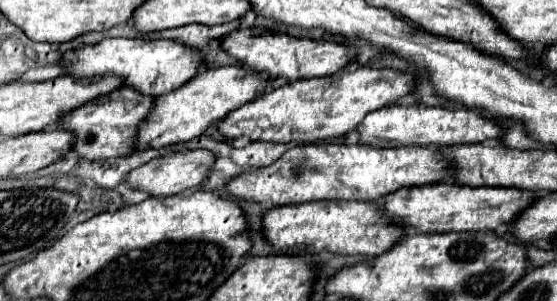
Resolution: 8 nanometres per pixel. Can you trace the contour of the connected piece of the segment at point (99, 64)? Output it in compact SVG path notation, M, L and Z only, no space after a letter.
M105 38L99 44L83 44L75 50L73 58L65 54L57 62L65 74L75 76L101 76L101 74L117 74L125 78L125 86L135 88L145 96L169 94L171 90L183 86L193 78L195 70L201 66L201 54L191 54L187 46L175 40L143 40L143 38Z

